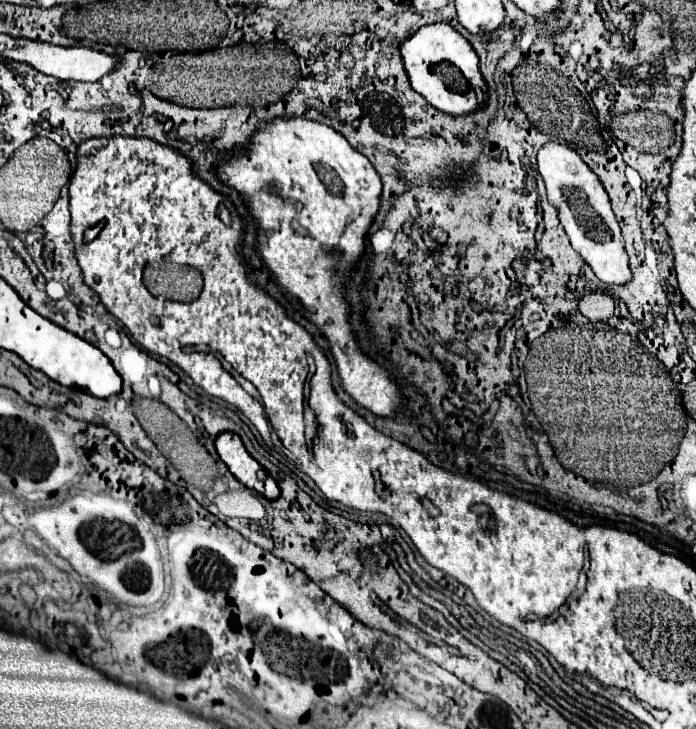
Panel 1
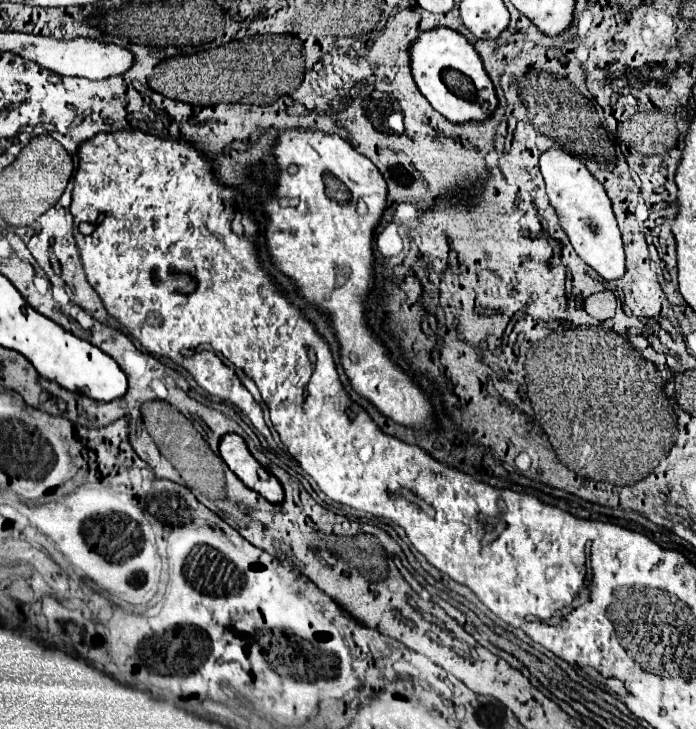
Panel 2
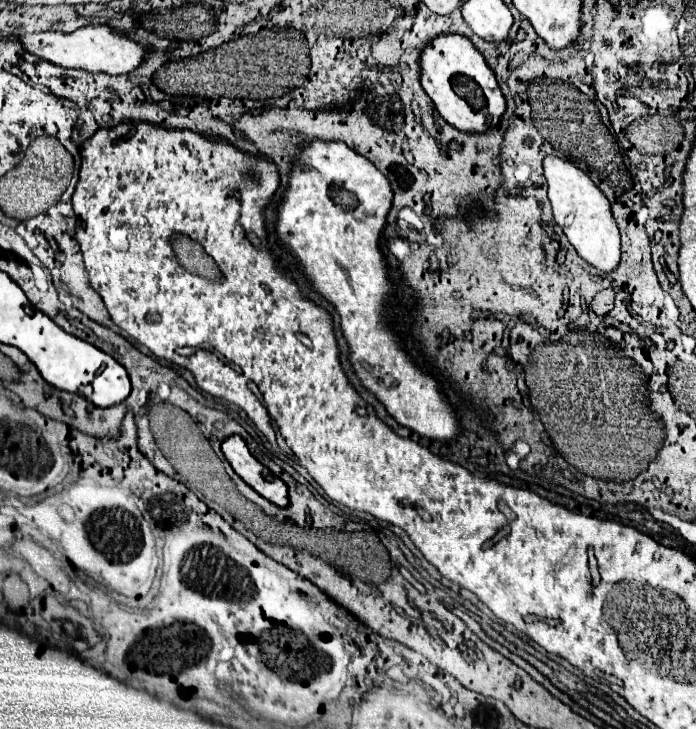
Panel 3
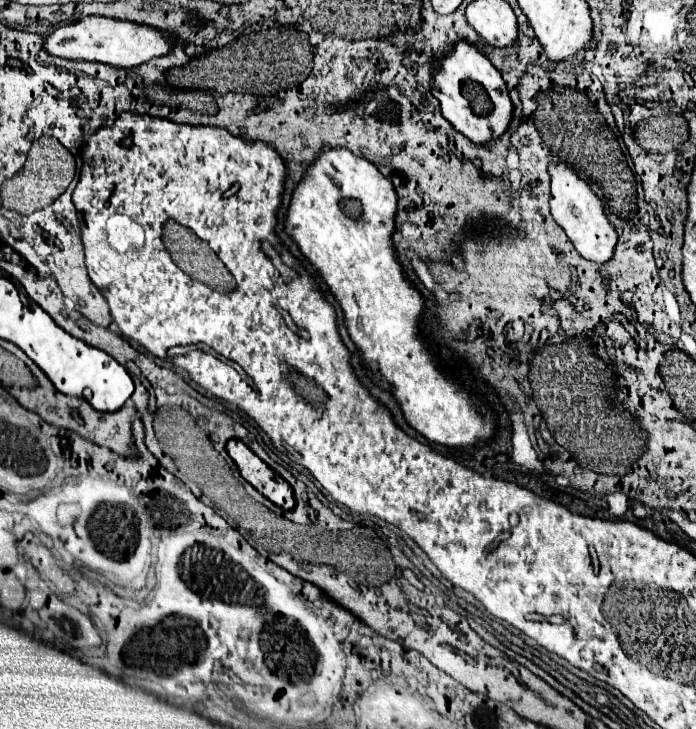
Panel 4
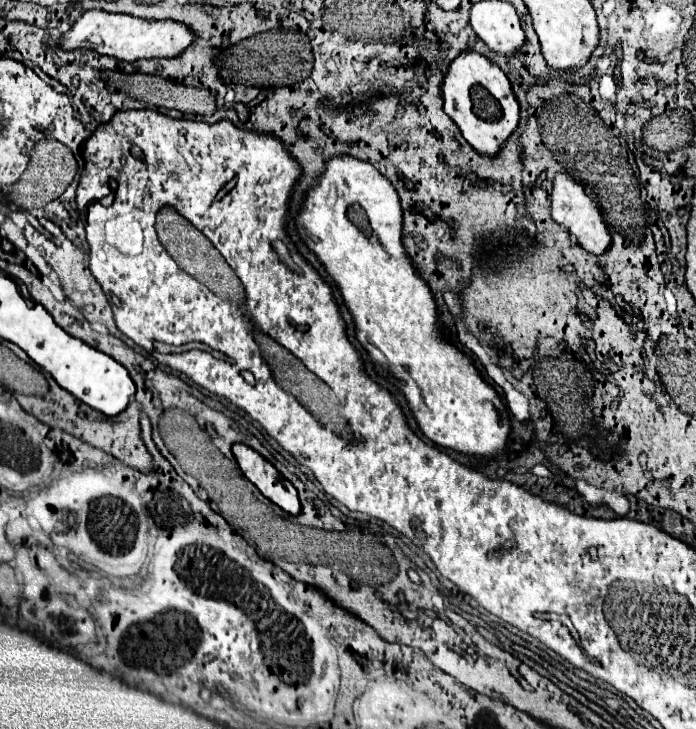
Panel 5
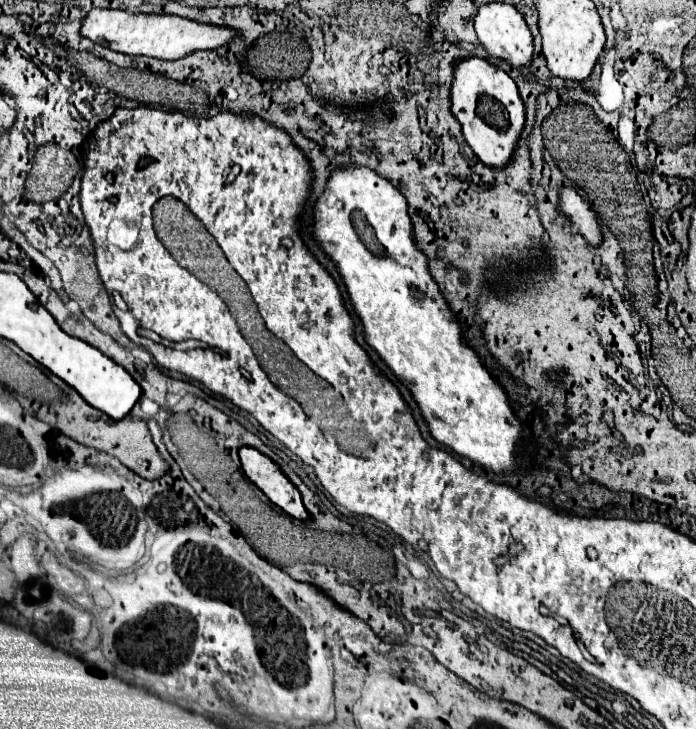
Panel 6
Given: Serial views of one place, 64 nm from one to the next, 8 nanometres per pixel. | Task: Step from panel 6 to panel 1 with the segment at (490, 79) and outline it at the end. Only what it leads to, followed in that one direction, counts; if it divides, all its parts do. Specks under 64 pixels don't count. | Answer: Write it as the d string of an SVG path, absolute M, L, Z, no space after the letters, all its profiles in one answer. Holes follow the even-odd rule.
M434 22L422 26L408 40L404 40L398 50L412 90L422 94L434 108L460 116L478 110L486 102L486 82L478 68L478 56L470 42L450 24Z

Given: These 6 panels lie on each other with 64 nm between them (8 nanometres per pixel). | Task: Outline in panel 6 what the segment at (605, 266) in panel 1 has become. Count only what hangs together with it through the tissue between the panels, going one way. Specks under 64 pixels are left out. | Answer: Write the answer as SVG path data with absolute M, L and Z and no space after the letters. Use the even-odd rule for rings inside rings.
M562 186L562 192L558 194L558 212L570 220L572 226L584 236L584 240L590 246L602 244L602 230L596 218L596 212L592 210L590 202L584 200L574 186Z

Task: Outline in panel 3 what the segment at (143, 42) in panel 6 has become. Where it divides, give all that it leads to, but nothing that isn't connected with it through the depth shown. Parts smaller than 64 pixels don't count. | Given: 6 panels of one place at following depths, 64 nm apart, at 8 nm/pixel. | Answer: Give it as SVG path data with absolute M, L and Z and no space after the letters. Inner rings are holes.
M86 26L72 34L62 32L40 32L40 34L14 34L26 52L46 60L50 64L62 66L66 70L86 70L90 74L128 74L140 66L142 58L150 48L134 42L128 34L120 34L110 30L108 26Z

